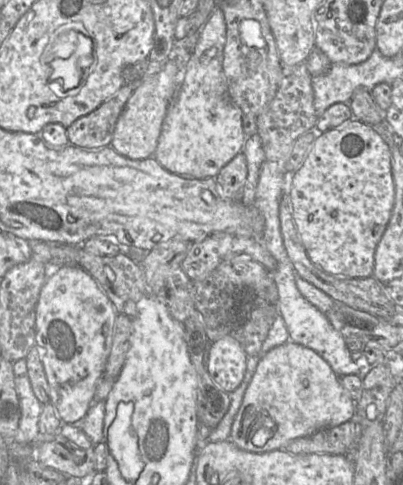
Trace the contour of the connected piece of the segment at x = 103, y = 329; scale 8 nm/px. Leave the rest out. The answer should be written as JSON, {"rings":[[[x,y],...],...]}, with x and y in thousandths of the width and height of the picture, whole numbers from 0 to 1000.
{"rings":[[[151,548],[141,561],[136,561],[114,577],[102,596],[89,631],[89,711],[99,718],[99,734],[124,798],[124,831],[134,837],[146,862],[156,872],[171,874],[208,862],[233,829],[238,794],[261,771],[261,755],[278,715],[283,666],[290,647],[293,643],[285,631],[261,602],[251,596],[238,577],[223,567],[223,563],[199,548]]]}

